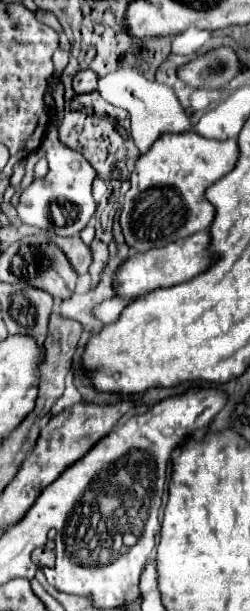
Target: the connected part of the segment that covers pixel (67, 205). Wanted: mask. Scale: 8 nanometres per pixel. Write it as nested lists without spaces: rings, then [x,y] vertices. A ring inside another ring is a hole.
[[[50,126],[42,142],[48,164],[50,164],[48,174],[42,180],[34,180],[22,192],[22,198],[16,210],[20,214],[20,220],[30,226],[38,226],[44,230],[50,228],[50,232],[54,232],[56,236],[74,236],[88,224],[88,220],[96,212],[96,202],[92,198],[92,182],[96,178],[96,170],[92,168],[88,160],[80,158],[80,154],[76,154],[74,150],[60,146],[60,140],[56,138],[56,134],[58,130]]]

